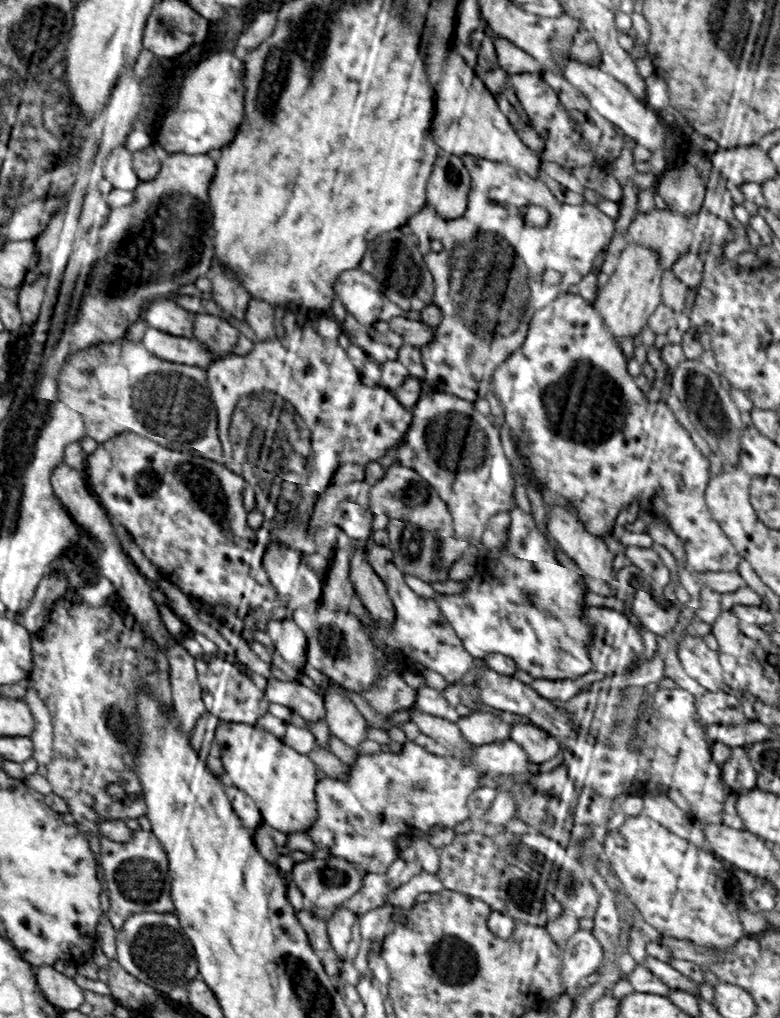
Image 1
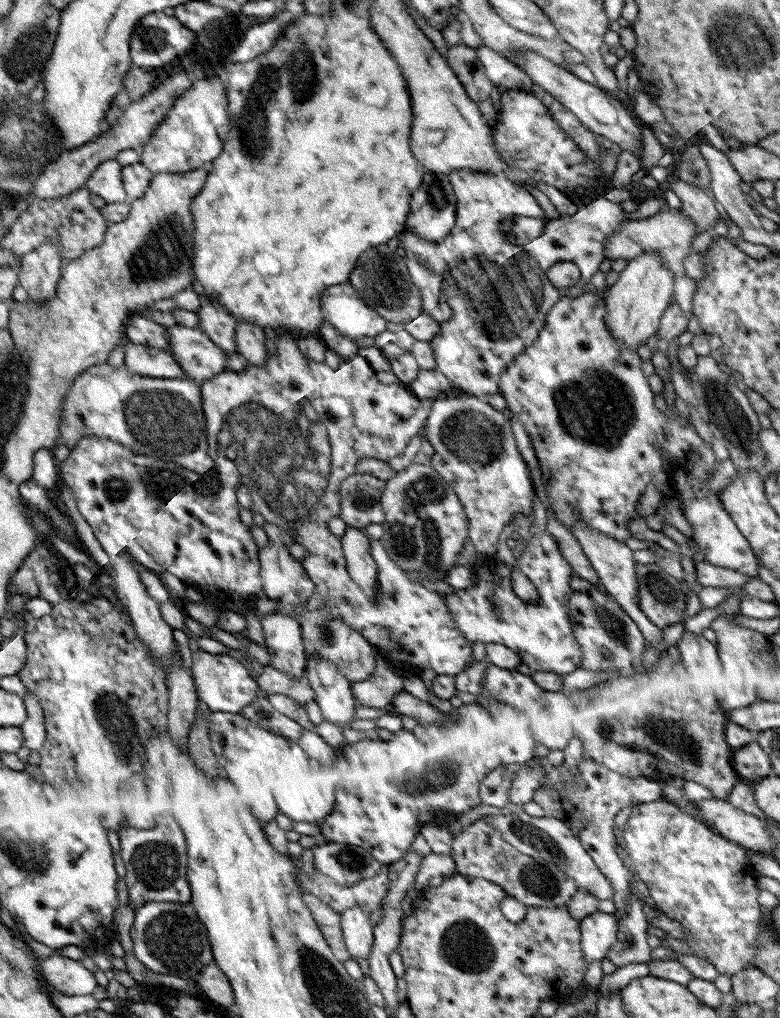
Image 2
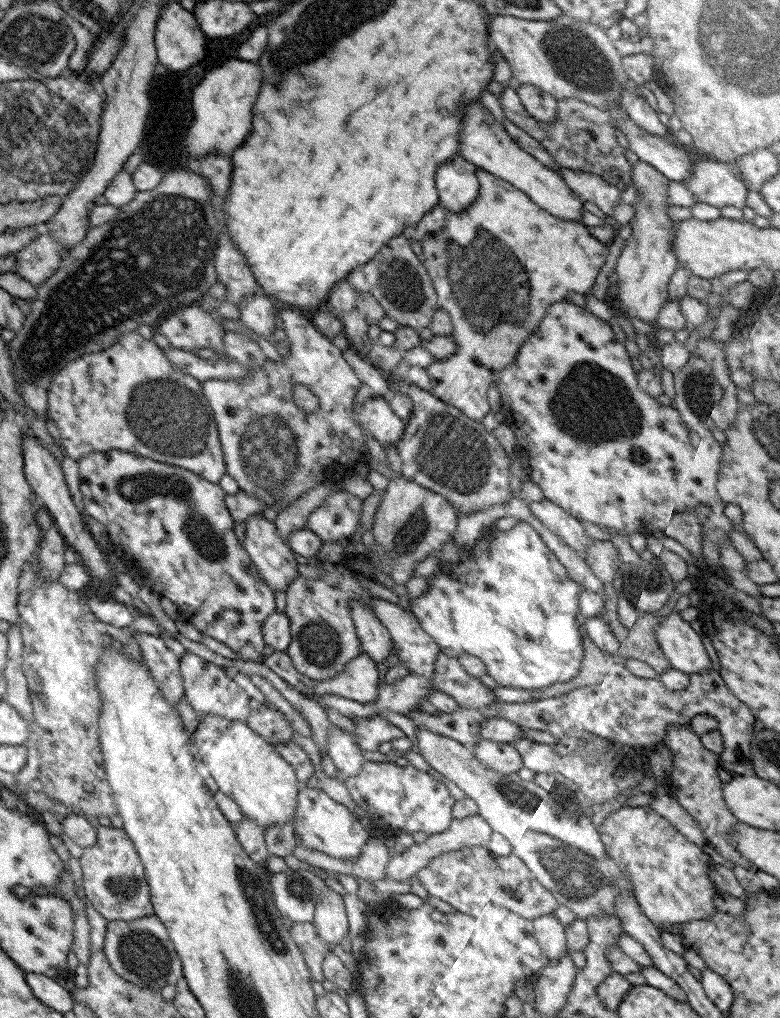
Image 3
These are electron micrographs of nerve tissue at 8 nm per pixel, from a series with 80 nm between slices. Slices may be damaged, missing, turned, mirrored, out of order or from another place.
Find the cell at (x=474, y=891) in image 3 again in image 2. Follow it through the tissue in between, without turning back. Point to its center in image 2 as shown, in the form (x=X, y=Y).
(x=479, y=852)

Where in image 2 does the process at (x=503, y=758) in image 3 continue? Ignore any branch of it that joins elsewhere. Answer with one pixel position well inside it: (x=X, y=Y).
(x=411, y=778)

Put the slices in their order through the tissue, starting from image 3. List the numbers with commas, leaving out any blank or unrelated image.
3, 1, 2

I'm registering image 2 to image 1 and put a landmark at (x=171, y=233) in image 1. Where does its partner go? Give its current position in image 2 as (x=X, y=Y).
(x=159, y=247)

